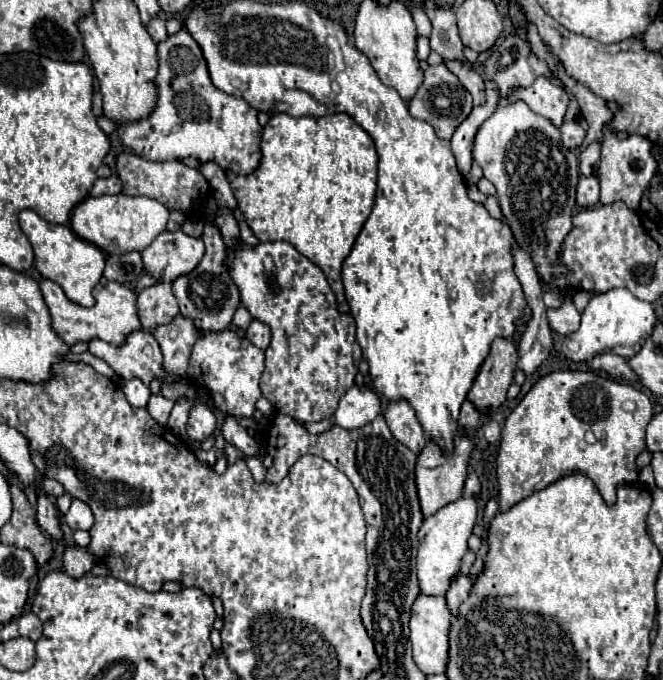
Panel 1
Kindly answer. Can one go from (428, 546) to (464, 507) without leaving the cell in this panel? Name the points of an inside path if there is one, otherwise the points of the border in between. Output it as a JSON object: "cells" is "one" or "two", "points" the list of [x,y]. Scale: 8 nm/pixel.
{"cells":"one","points":[[443,530]]}

